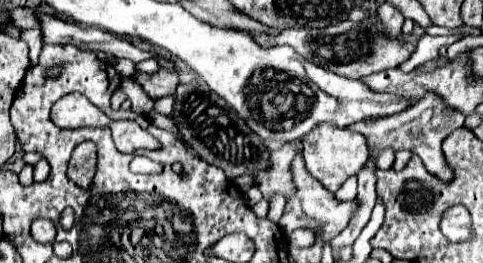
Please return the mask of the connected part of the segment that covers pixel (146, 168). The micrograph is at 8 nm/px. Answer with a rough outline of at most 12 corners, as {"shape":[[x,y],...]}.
{"shape":[[134,156],[130,170],[138,174],[160,174],[164,166],[148,156]]}

